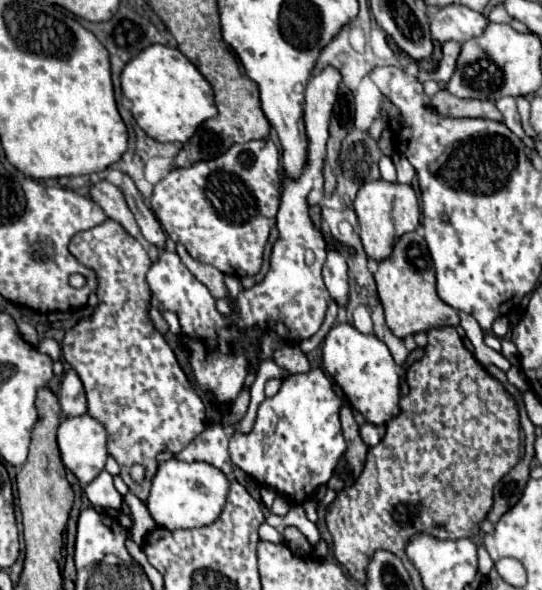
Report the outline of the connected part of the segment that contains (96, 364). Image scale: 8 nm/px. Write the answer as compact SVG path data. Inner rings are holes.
M107 218L103 224L79 232L69 242L69 252L87 268L91 268L97 274L97 296L99 304L93 310L89 318L79 320L63 338L61 352L63 358L77 370L79 378L83 380L85 392L87 392L87 404L89 414L93 418L99 418L107 432L109 432L109 454L119 462L121 466L121 478L129 486L129 492L133 492L141 502L149 496L149 486L155 472L157 472L157 454L163 450L169 450L173 454L181 452L195 436L199 436L207 422L205 422L205 406L193 386L189 384L185 372L181 370L171 346L165 342L161 332L155 330L151 318L149 318L149 300L151 300L151 288L145 280L147 270L151 268L151 260L143 246L127 234L127 230ZM133 464L143 464L147 470L145 482L137 484L131 480L129 470Z

